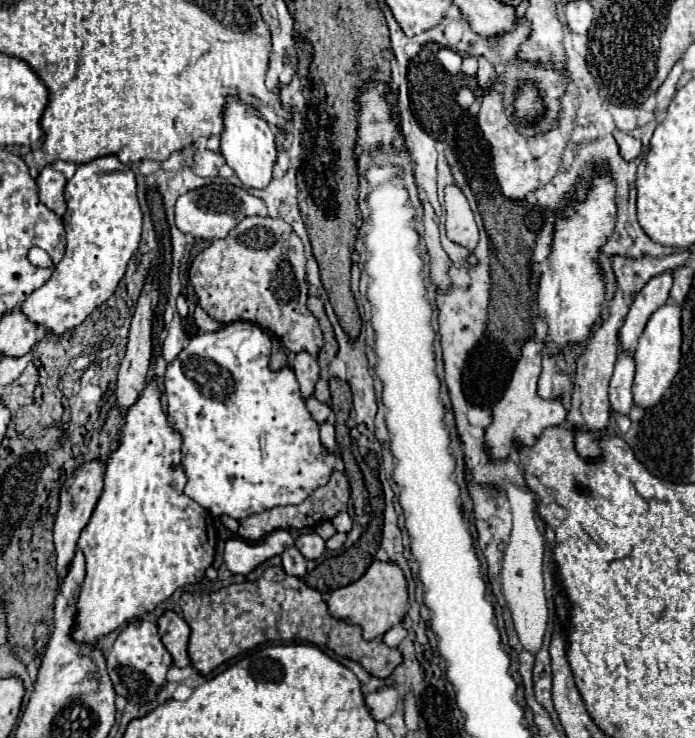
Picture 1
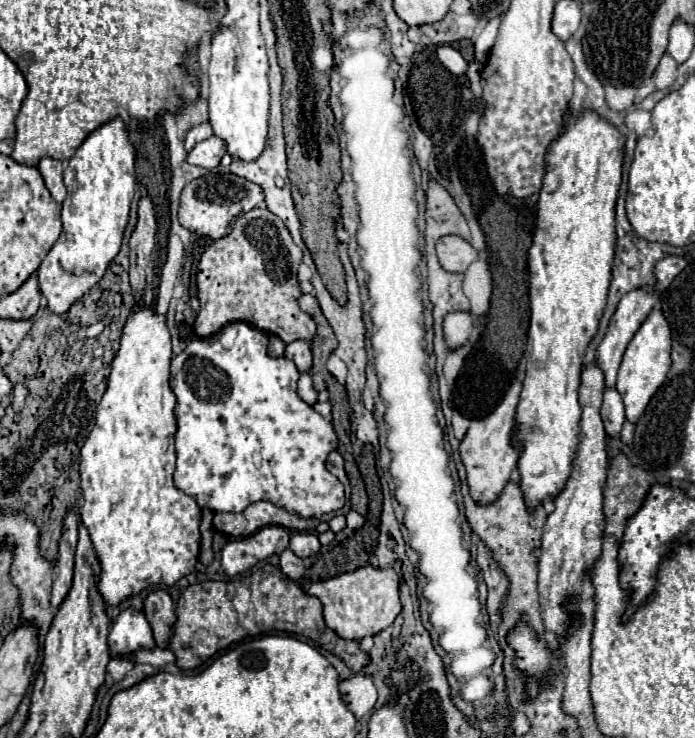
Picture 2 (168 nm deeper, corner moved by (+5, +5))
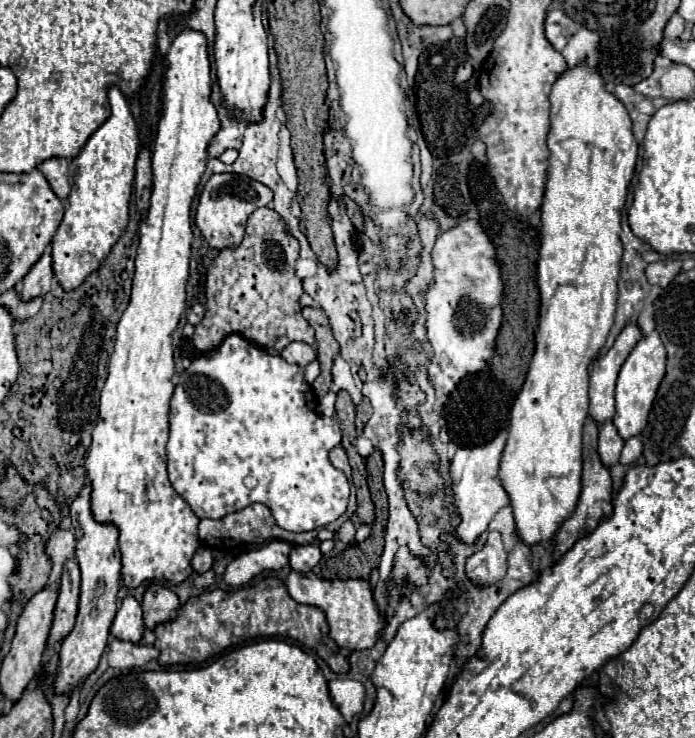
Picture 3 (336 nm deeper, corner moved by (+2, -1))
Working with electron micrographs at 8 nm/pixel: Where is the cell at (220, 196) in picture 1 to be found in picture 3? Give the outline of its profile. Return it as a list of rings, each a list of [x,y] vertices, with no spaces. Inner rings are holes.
[[[213,174],[201,192],[199,206],[195,212],[195,224],[199,226],[203,238],[209,242],[211,248],[237,248],[243,240],[245,224],[251,212],[261,206],[267,206],[271,200],[273,192],[253,178],[241,174]]]

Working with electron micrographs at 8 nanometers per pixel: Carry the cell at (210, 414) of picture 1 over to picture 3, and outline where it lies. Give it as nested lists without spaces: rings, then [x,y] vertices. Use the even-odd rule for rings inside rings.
[[[231,334],[227,336],[219,348],[211,350],[211,354],[205,354],[201,358],[195,358],[191,362],[191,366],[179,376],[179,384],[175,388],[175,394],[171,398],[171,434],[169,434],[169,442],[167,442],[167,458],[169,458],[169,480],[173,484],[173,488],[177,490],[177,494],[193,508],[193,512],[199,518],[219,518],[225,516],[227,512],[237,512],[239,508],[245,508],[247,504],[259,502],[265,504],[271,514],[275,516],[277,524],[283,530],[291,530],[291,532],[307,532],[307,530],[315,530],[321,528],[329,522],[335,522],[345,510],[347,510],[347,502],[349,502],[349,480],[347,476],[337,470],[331,462],[329,462],[329,450],[337,444],[341,444],[341,430],[339,430],[339,422],[337,418],[325,418],[317,412],[317,398],[311,390],[311,386],[305,382],[303,378],[303,368],[297,364],[289,364],[285,362],[281,356],[273,356],[267,354],[265,350],[261,350],[259,346],[255,346],[253,342],[245,340],[239,334]]]

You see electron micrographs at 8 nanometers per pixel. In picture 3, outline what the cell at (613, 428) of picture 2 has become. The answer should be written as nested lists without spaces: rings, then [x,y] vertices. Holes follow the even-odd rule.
[[[611,422],[603,424],[599,428],[599,442],[597,442],[597,454],[603,462],[603,466],[611,466],[619,460],[623,448],[623,440],[621,436],[615,432],[615,426]]]

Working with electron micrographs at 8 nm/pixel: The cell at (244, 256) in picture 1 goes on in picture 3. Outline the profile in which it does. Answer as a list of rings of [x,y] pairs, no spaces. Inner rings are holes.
[[[269,206],[257,208],[247,220],[241,246],[235,250],[221,250],[207,270],[207,310],[191,338],[195,348],[201,352],[215,350],[229,334],[241,334],[245,340],[265,350],[279,352],[295,340],[315,346],[315,330],[301,316],[299,298],[303,288],[295,274],[297,258],[299,242],[289,234],[283,218]]]

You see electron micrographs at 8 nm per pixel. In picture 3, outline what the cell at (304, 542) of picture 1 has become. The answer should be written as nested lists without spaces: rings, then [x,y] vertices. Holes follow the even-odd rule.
[[[305,544],[305,546],[293,546],[291,548],[291,568],[299,574],[311,572],[313,566],[321,560],[321,550],[317,544]]]

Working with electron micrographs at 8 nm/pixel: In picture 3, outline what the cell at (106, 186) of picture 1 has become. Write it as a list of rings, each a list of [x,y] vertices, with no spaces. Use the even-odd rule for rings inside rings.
[[[115,84],[107,88],[107,100],[111,116],[91,134],[81,152],[70,162],[71,194],[67,198],[65,216],[51,242],[53,270],[63,290],[77,288],[91,272],[95,272],[127,228],[139,136],[131,106]]]

